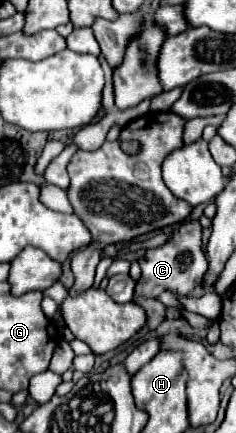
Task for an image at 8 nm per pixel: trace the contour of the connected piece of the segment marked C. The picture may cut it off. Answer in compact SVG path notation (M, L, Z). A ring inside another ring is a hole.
M197 220L185 222L179 226L177 234L161 248L151 248L139 258L141 278L137 280L135 294L143 298L157 298L161 292L173 292L187 296L195 286L203 282L203 274L207 272L207 258L201 250L201 224Z

